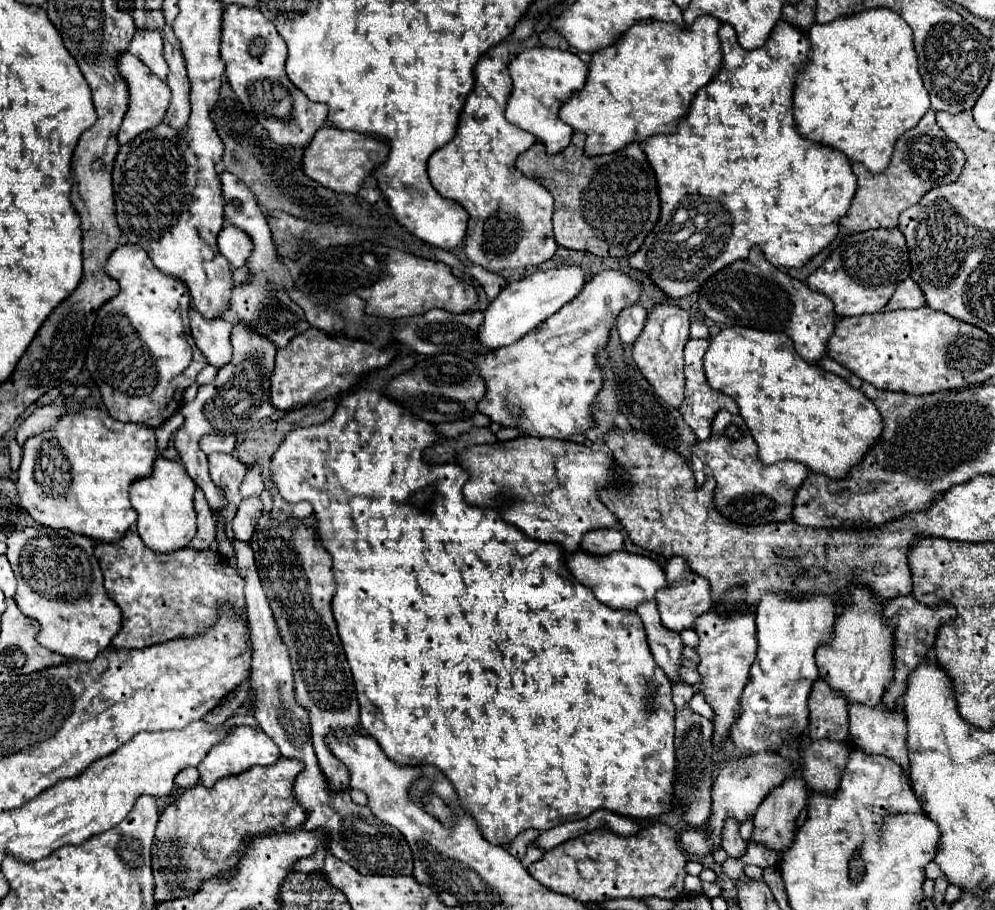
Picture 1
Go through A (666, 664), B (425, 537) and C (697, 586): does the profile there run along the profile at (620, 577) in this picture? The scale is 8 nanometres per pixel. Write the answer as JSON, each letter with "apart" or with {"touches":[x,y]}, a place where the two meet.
{"A":{"touches":[644,600]},"B":{"touches":[592,590]},"C":{"touches":[665,579]}}

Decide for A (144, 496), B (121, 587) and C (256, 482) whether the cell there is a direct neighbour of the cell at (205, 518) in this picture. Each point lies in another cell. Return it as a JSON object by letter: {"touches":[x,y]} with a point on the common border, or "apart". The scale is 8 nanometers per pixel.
{"A":{"touches":[195,517]},"B":{"touches":[198,550]},"C":"apart"}

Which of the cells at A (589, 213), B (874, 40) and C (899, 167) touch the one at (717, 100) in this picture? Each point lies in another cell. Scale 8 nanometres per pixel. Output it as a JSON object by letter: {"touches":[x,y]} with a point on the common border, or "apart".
{"A":{"touches":[658,198]},"B":{"touches":[793,116]},"C":{"touches":[854,193]}}

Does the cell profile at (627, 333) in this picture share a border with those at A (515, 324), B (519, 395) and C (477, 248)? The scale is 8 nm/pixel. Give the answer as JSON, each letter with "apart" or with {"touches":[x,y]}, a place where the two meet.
{"A":"apart","B":{"touches":[621,310]},"C":"apart"}

